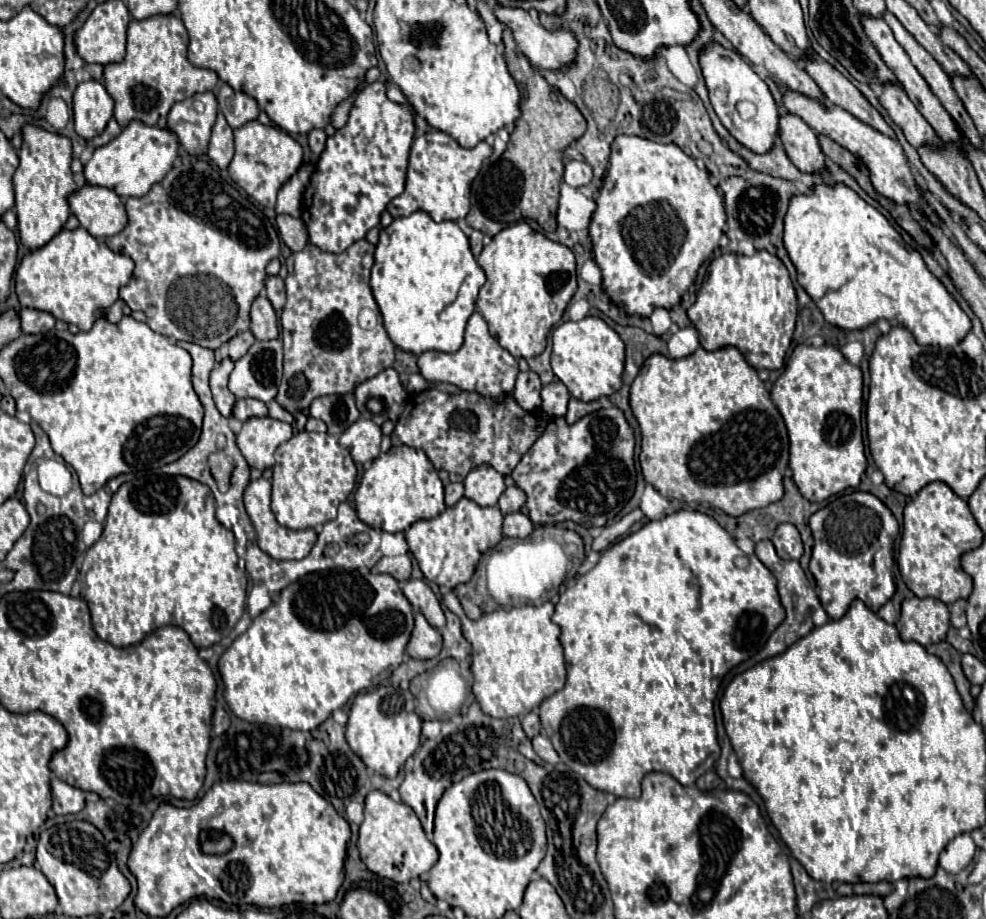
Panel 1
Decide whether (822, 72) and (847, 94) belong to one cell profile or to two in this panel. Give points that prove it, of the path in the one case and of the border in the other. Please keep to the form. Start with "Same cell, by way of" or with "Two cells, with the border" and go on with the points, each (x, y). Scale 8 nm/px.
Same cell, by way of (839, 83)

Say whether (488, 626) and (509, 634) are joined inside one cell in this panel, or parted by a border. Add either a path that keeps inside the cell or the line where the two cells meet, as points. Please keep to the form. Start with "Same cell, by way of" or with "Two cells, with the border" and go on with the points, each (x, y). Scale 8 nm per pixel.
Same cell, by way of (497, 637)

